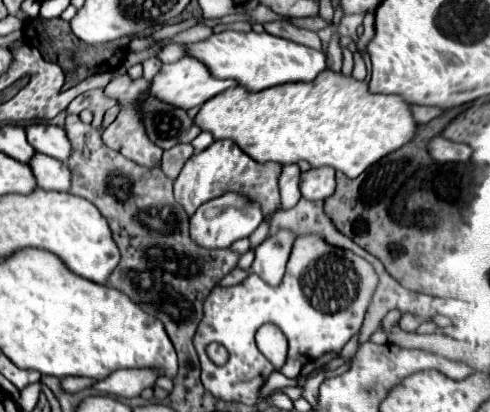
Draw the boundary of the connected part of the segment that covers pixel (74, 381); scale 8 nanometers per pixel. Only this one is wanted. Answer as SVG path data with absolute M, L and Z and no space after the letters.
M68 376L68 378L62 378L60 380L60 386L66 390L66 392L80 392L88 386L92 386L96 380L90 380L90 378L76 378L76 376Z

